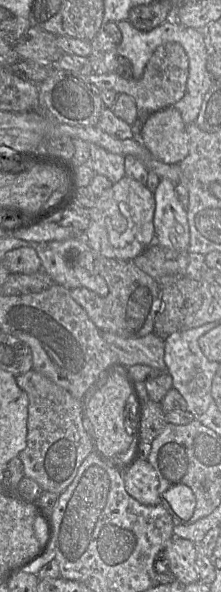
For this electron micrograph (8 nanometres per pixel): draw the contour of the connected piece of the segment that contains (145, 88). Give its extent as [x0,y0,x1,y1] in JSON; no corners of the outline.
[88,42,189,113]

